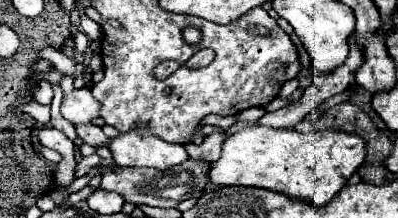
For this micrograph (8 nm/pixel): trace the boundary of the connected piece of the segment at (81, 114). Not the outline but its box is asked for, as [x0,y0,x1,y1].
[61,88,101,124]

